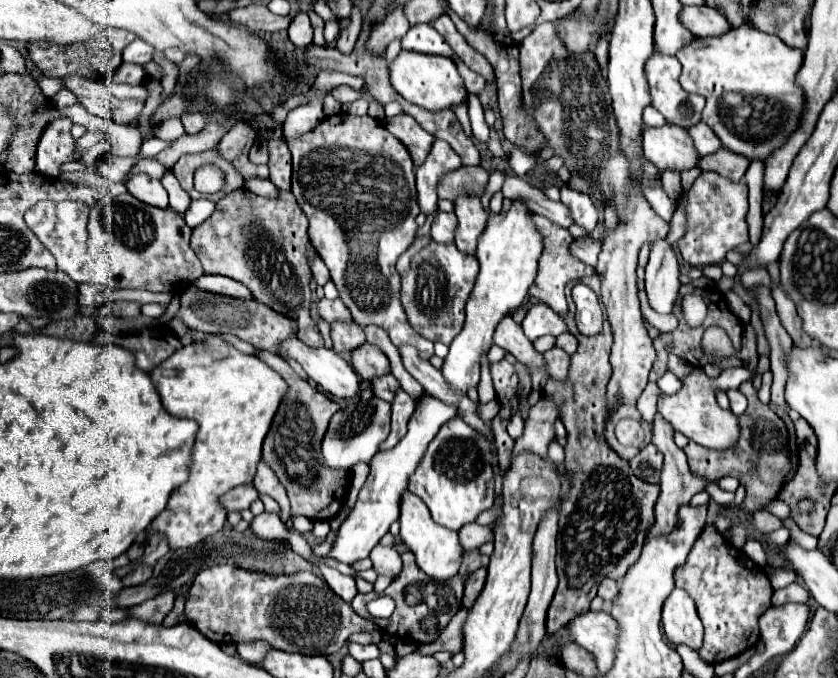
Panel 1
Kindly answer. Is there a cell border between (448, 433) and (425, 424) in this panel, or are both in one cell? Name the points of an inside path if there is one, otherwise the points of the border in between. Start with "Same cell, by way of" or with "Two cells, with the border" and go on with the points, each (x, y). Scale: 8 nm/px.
Two cells, with the border (408, 489), (408, 477), (412, 474), (412, 471), (417, 469), (418, 463), (421, 461), (429, 442), (435, 438), (439, 428), (456, 415)

